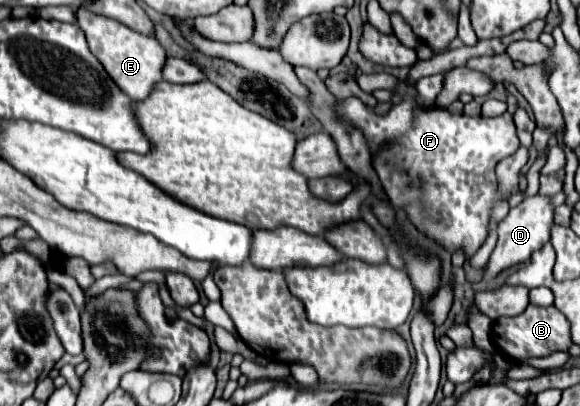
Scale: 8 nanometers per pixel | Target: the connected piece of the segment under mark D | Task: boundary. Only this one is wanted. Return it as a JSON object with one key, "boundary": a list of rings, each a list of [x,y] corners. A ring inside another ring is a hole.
{"boundary":[[[536,194],[532,198],[524,200],[524,214],[518,214],[518,206],[510,208],[508,216],[498,224],[498,242],[494,252],[490,254],[490,260],[484,270],[484,280],[494,280],[502,270],[528,262],[530,256],[540,250],[546,242],[550,242],[550,230],[554,224],[554,204],[552,196]]]}

